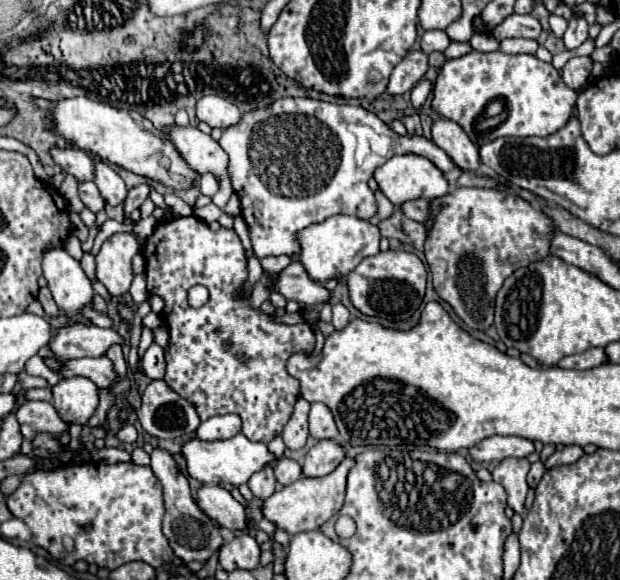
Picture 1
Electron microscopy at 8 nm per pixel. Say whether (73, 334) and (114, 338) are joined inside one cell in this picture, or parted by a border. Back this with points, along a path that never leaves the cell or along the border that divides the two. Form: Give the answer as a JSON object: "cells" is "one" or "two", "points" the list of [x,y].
{"cells":"one","points":[[94,334]]}

